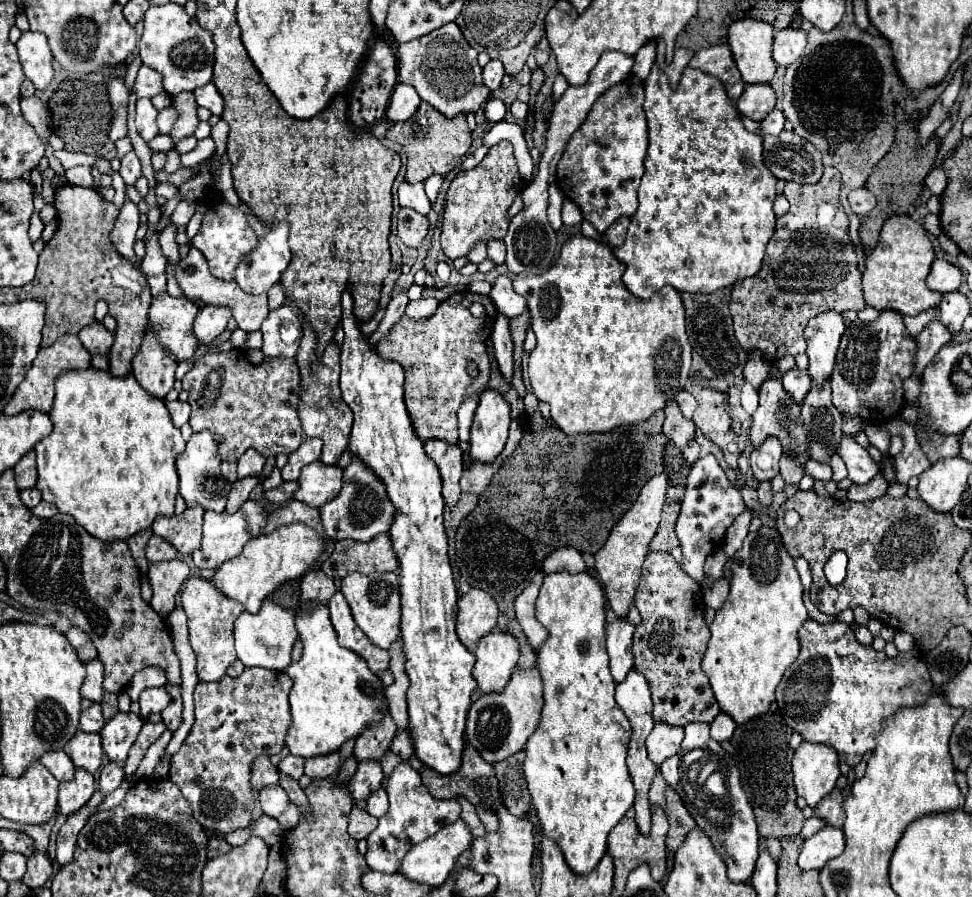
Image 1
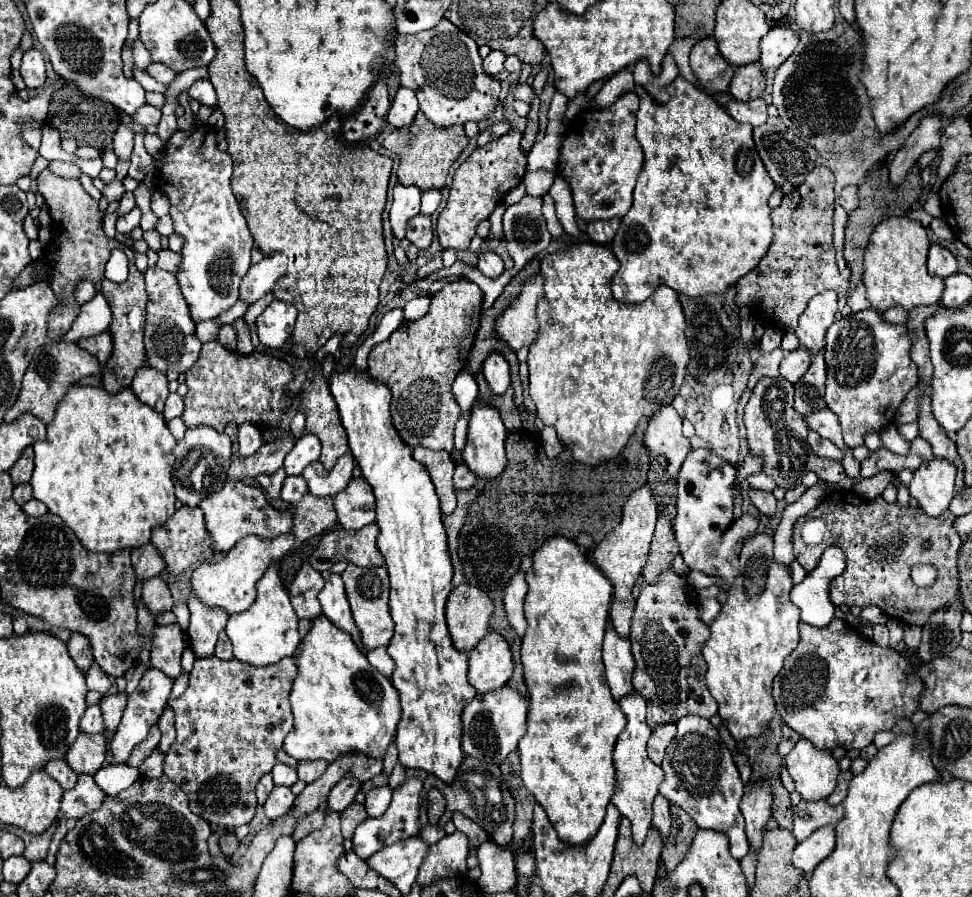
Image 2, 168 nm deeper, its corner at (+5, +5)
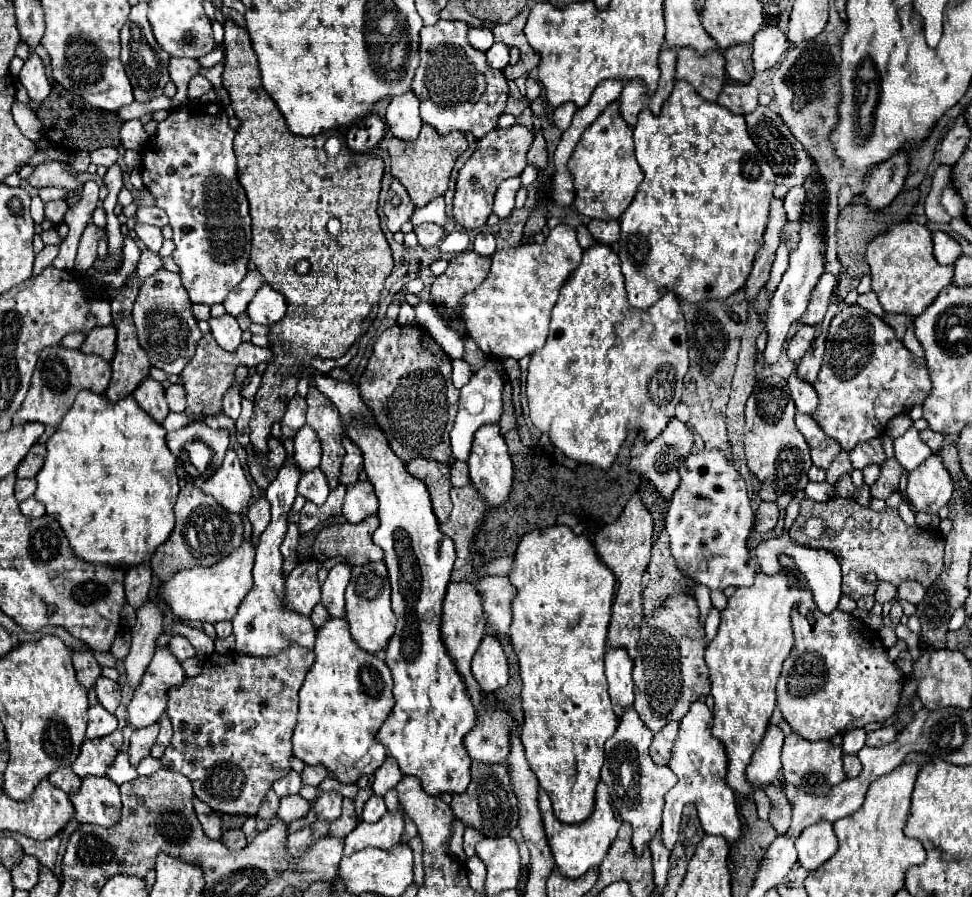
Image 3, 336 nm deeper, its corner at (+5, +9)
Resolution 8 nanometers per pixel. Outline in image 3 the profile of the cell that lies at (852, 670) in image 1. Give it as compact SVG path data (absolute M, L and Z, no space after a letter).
M818 609L810 611L808 615L792 611L792 629L796 645L784 661L776 695L778 709L798 735L808 741L832 739L834 735L846 735L850 729L866 727L868 723L884 723L896 713L902 701L906 675L896 667L894 661L890 661L888 649L878 637L878 631L840 609L832 611L830 615L824 615Z

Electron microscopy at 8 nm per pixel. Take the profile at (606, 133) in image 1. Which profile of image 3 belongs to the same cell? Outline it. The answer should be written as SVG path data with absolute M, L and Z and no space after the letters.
M612 101L604 113L582 133L568 169L576 187L576 209L592 219L620 219L626 207L632 203L636 187L644 179L644 173L634 157L632 127L626 125L618 111L618 101Z

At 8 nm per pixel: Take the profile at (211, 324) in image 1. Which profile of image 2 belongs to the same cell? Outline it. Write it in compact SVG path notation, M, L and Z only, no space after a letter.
M192 125L186 131L176 131L166 147L164 147L166 165L158 171L156 187L170 201L170 217L174 221L174 233L178 233L184 241L180 255L182 261L178 265L178 285L184 299L190 305L190 315L194 323L214 319L218 313L226 311L238 301L238 285L250 267L250 251L254 247L254 239L248 231L246 219L240 211L240 205L232 193L230 177L232 177L232 157L228 151L220 151L216 143L216 129L210 125Z

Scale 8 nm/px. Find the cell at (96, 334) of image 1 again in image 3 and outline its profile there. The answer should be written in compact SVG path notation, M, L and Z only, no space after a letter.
M114 325L94 327L86 335L80 351L94 353L94 355L100 355L102 359L110 361L114 357L114 351L116 351L116 327Z

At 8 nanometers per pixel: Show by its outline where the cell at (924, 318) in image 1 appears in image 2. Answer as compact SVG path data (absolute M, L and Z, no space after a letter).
M892 307L892 309L888 309L888 311L882 313L882 319L890 321L890 323L902 323L902 321L906 321L906 309Z

